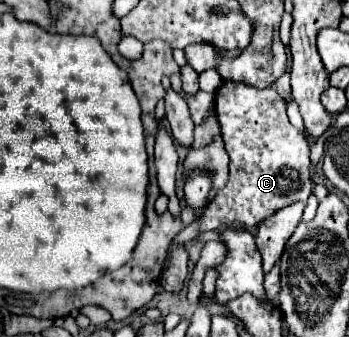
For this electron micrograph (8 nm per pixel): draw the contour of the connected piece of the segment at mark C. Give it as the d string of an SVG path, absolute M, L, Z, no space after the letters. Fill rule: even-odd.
M224 82L216 92L216 110L220 124L224 124L222 138L229 156L228 182L202 216L174 238L174 242L180 244L220 226L258 226L264 218L272 216L274 210L298 200L306 202L312 194L308 142L290 124L286 106L274 88L256 90L252 86ZM252 142L254 148L250 146Z

